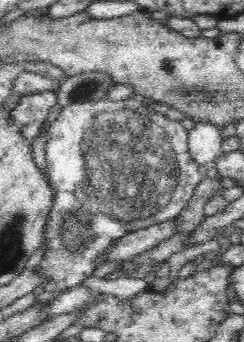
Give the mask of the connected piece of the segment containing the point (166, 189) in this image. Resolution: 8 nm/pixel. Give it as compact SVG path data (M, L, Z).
M127 99L125 101L88 101L86 103L76 103L62 107L56 119L49 127L49 138L46 141L46 166L47 174L53 183L55 192L54 203L49 213L49 219L44 229L44 239L47 239L47 253L41 259L38 268L40 274L44 276L42 283L44 291L66 291L68 288L80 286L81 282L89 276L92 276L96 266L105 262L103 253L120 237L129 233L129 229L133 227L136 230L146 229L151 225L162 223L166 220L175 219L175 217L189 204L195 187L202 181L200 175L200 165L192 160L188 149L188 134L180 121L172 120L168 116L159 112L154 112L147 108L144 103Z

